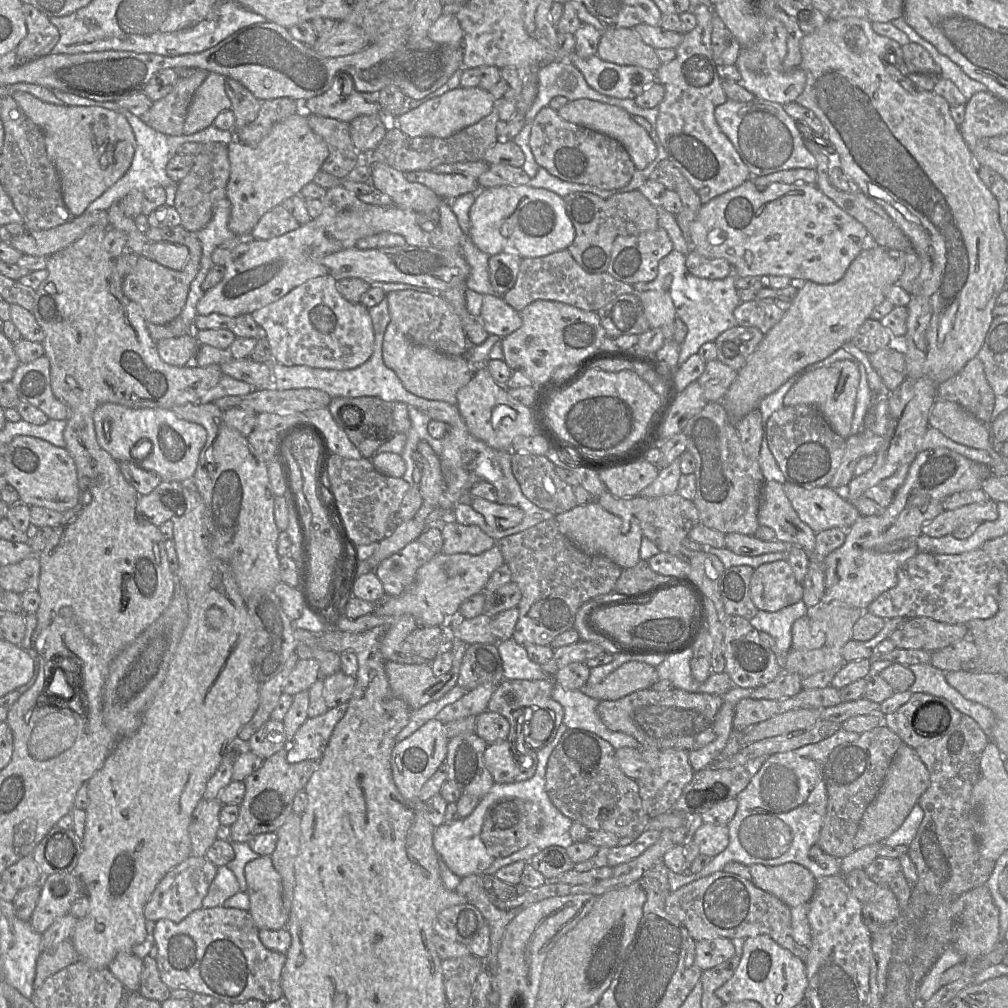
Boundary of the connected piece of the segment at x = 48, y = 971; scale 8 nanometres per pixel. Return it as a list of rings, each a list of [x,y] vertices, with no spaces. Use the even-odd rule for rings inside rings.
[[[71,939],[61,942],[51,949],[43,950],[36,963],[34,990],[39,989],[48,977],[79,960],[81,958]]]

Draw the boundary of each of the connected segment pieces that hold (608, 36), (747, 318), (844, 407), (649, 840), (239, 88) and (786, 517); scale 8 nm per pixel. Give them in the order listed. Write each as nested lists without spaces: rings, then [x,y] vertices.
[[[616,28],[601,35],[597,55],[618,65],[641,66],[656,72],[662,65],[655,49],[646,44],[633,28]]]
[[[773,300],[740,302],[733,315],[738,325],[755,327],[766,334],[783,317],[785,306]]]
[[[840,360],[829,366],[803,371],[784,396],[784,406],[806,404],[815,407],[828,422],[830,427],[844,439],[851,433],[853,415],[856,406],[860,382],[858,365],[851,360]]]
[[[645,830],[638,838],[626,846],[599,848],[590,859],[576,863],[573,870],[578,872],[589,871],[600,867],[616,867],[639,857],[647,848],[655,844],[660,838],[661,831]]]
[[[227,78],[225,91],[231,100],[231,110],[235,115],[235,131],[253,122],[259,112],[261,101],[240,82]]]
[[[765,481],[757,518],[760,525],[774,530],[776,540],[796,545],[812,553],[816,545],[816,533],[804,523],[787,498],[783,484]]]

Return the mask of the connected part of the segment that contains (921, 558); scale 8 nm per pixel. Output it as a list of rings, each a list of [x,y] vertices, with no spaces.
[[[978,548],[961,554],[918,552],[898,570],[897,584],[876,598],[865,611],[885,620],[928,617],[948,624],[989,619],[999,610],[1000,572]]]

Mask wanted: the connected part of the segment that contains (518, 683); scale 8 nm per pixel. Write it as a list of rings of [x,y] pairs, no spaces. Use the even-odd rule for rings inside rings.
[[[546,679],[546,680],[503,680],[498,686],[496,686],[495,691],[493,692],[491,699],[488,703],[487,710],[491,712],[498,713],[505,717],[509,724],[512,724],[512,726],[516,726],[519,717],[522,717],[522,713],[524,712],[524,708],[531,707],[534,710],[543,709],[547,710],[550,715],[552,716],[552,719],[554,720],[554,729],[550,735],[550,737],[542,742],[542,746],[535,747],[531,746],[528,742],[525,740],[528,740],[531,742],[531,736],[530,736],[530,721],[527,722],[526,718],[523,717],[523,735],[524,735],[524,741],[523,746],[525,749],[531,749],[537,753],[540,749],[551,743],[555,737],[555,734],[560,727],[560,725],[563,723],[563,717],[564,717],[564,710],[561,704],[556,702],[552,698],[552,689],[554,686],[554,680],[553,679]]]

